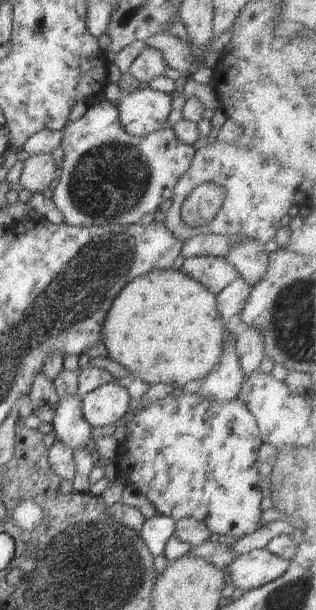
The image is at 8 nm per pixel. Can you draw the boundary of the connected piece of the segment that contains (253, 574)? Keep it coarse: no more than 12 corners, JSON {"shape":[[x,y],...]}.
{"shape":[[253,550],[226,568],[244,592],[275,581],[290,561]]}

